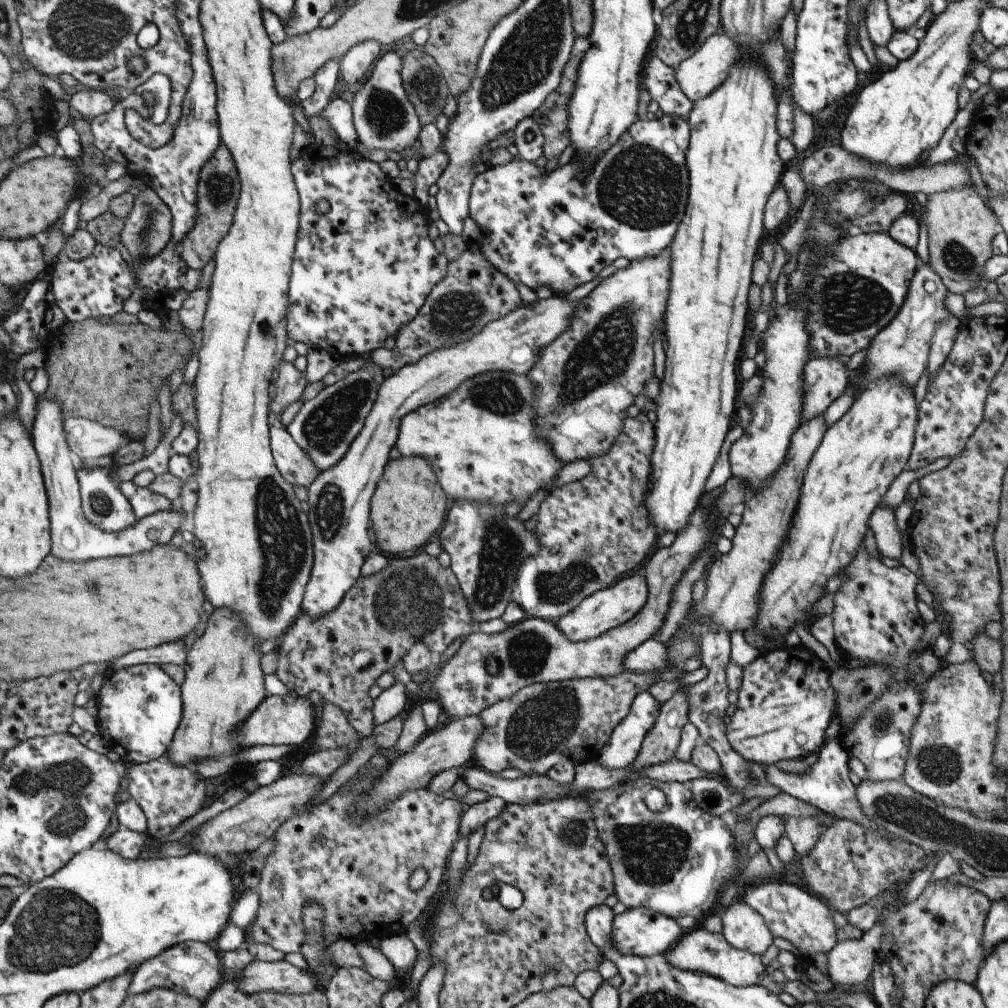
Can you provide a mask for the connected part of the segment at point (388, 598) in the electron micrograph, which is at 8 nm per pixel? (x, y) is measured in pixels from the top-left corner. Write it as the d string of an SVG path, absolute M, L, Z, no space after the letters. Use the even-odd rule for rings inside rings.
M419 550L418 552L406 554L405 556L388 557L388 564L380 572L365 577L359 576L355 584L349 588L349 591L345 592L345 595L341 598L339 604L333 608L333 611L325 612L322 616L315 619L312 619L304 613L300 613L297 618L293 620L293 623L287 628L287 631L279 637L278 645L275 649L277 654L277 669L274 674L275 677L283 683L283 686L285 686L287 690L294 692L297 697L305 698L309 692L317 692L323 702L334 705L345 714L352 715L353 717L349 716L348 724L357 732L357 734L359 734L360 737L367 737L374 728L372 725L374 722L374 719L372 718L373 702L367 693L381 674L387 672L387 670L392 668L398 661L401 661L404 658L404 655L415 644L423 644L429 653L433 654L434 657L437 657L443 653L453 640L456 638L463 639L474 632L477 632L477 625L474 624L472 614L469 611L465 598L462 596L457 580L451 573L451 570L448 568L441 568L436 558L431 558L431 556L428 556L423 550ZM359 650L370 651L373 653L374 660L369 666L367 666L367 668L358 672L352 667L351 658L355 652Z

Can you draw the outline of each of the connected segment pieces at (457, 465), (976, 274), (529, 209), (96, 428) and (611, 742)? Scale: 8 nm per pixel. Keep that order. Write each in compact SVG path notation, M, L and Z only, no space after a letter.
M489 371L472 376L454 388L448 396L417 408L401 418L395 448L401 456L423 456L433 464L441 488L452 501L485 502L505 506L507 502L524 505L531 494L551 488L563 462L551 456L549 448L539 440L531 424L533 416L533 384L526 375Z
M973 187L949 188L926 197L923 210L920 206L919 221L923 221L926 227L928 265L951 294L963 297L969 290L984 290L988 280L981 278L981 268L993 256L991 240L998 230L998 222L992 211Z
M658 115L654 120L639 120L633 122L629 126L629 130L623 136L623 144L621 140L617 140L617 144L609 146L599 160L593 162L593 166L589 170L583 170L581 164L577 160L569 158L567 164L557 166L551 172L545 172L542 168L537 168L535 164L523 161L515 157L504 165L488 167L481 174L476 174L473 178L473 184L469 188L469 200L467 200L468 217L479 226L482 238L479 243L475 243L479 254L495 268L499 270L503 276L507 276L513 283L523 284L531 291L539 286L549 286L554 294L567 295L578 286L589 282L593 279L602 268L609 266L615 259L623 257L627 260L643 260L643 258L653 258L657 256L661 250L671 242L679 220L683 218L683 210L685 210L686 199L688 196L688 173L685 163L685 152L689 142L688 123L685 119L677 116Z
M87 417L66 418L62 426L75 461L111 456L131 441L127 434Z
M648 691L636 694L625 718L611 730L596 760L603 768L621 769L634 762L643 736L653 727L661 705Z

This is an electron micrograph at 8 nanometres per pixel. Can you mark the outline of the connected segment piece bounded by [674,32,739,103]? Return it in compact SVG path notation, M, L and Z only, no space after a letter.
M725 34L709 36L697 52L683 60L675 70L675 82L691 103L705 98L723 82L729 66L739 58L739 50Z

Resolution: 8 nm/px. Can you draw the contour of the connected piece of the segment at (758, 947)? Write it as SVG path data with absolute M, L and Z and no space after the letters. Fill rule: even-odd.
M742 898L733 901L721 912L721 934L736 949L761 955L771 944L772 934L761 915Z

